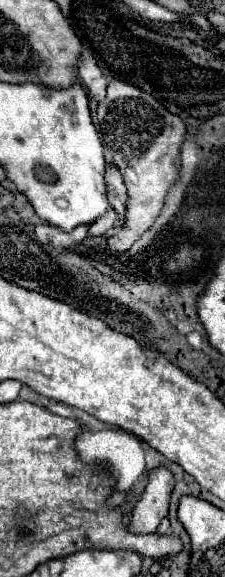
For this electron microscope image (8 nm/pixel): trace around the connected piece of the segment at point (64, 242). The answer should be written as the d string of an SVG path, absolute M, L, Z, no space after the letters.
M41 224L35 228L35 234L41 242L53 246L53 248L71 248L73 244L79 244L85 236L87 236L87 226L79 226L79 228L73 228L71 232L63 232L61 228L55 228L51 224Z

